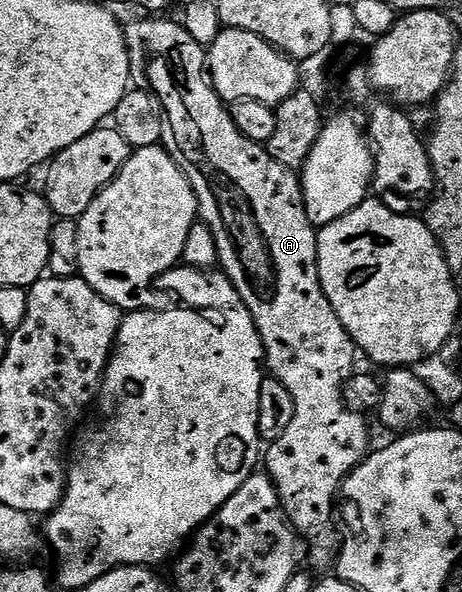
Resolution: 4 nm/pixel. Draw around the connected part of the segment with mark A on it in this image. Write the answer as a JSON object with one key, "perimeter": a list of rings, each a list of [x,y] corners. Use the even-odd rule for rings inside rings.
{"perimeter":[[[143,16],[140,22],[127,22],[125,33],[127,35],[127,54],[131,57],[129,73],[132,83],[138,89],[148,90],[159,102],[159,107],[163,110],[163,140],[162,145],[165,147],[171,159],[179,165],[183,175],[191,181],[192,188],[195,189],[195,199],[199,202],[199,213],[202,221],[213,232],[213,240],[219,249],[219,266],[225,275],[226,281],[235,285],[237,292],[243,298],[243,302],[249,308],[249,312],[255,321],[257,332],[263,341],[263,352],[265,355],[265,366],[269,371],[270,377],[275,378],[285,388],[289,390],[293,398],[293,420],[290,421],[289,428],[282,433],[281,438],[270,443],[265,450],[265,473],[275,486],[275,491],[279,493],[279,505],[283,508],[283,516],[290,522],[295,533],[299,535],[304,543],[307,542],[312,546],[311,562],[315,566],[332,565],[333,562],[333,546],[331,550],[331,509],[335,506],[335,497],[338,499],[341,494],[343,481],[351,475],[355,467],[367,457],[371,442],[371,430],[367,427],[367,422],[362,413],[349,408],[349,403],[343,399],[343,387],[347,384],[347,379],[351,377],[355,366],[355,354],[357,355],[357,347],[355,341],[347,334],[347,329],[341,324],[341,320],[337,316],[337,312],[333,312],[333,308],[329,304],[329,300],[325,296],[325,292],[319,283],[319,261],[317,260],[317,240],[319,239],[316,227],[311,225],[309,216],[305,212],[305,204],[303,203],[303,183],[300,175],[296,171],[285,168],[281,164],[277,164],[277,160],[273,160],[273,156],[269,156],[269,152],[260,143],[249,140],[239,129],[237,124],[231,118],[231,111],[225,105],[215,87],[211,85],[209,71],[207,69],[207,50],[201,44],[197,44],[197,40],[193,40],[193,36],[187,31],[187,27],[178,21],[170,22],[167,16]]]}

